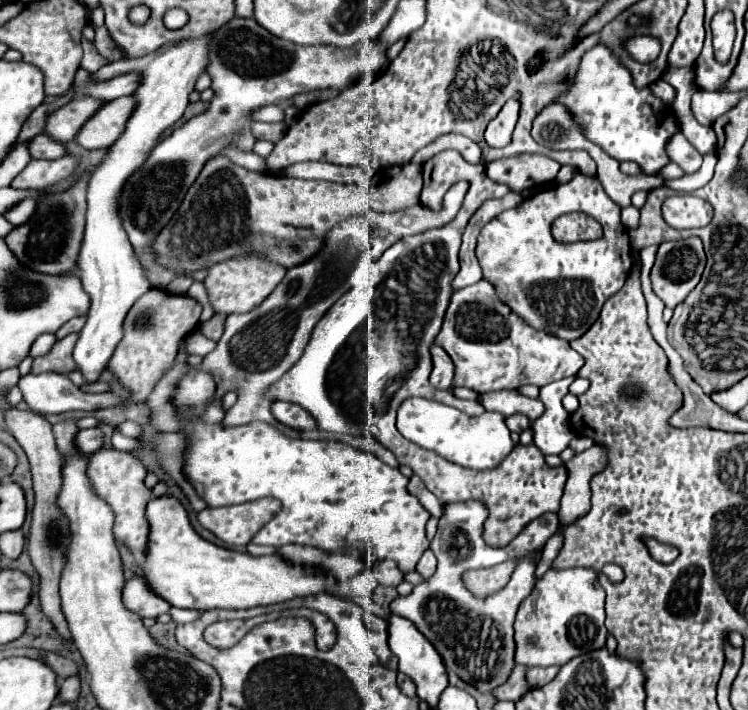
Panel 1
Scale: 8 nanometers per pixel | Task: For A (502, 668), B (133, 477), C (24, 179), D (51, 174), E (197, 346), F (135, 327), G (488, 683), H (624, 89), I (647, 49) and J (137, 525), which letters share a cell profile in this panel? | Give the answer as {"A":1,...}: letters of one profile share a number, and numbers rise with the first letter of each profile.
{"A":1,"B":2,"C":3,"D":3,"E":4,"F":5,"G":1,"H":6,"I":7,"J":2}

